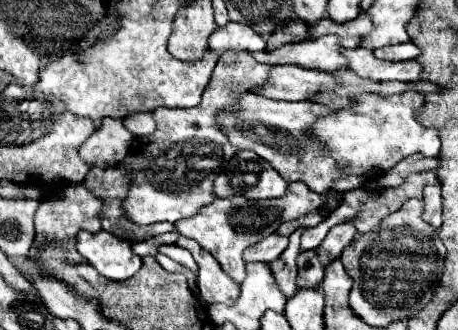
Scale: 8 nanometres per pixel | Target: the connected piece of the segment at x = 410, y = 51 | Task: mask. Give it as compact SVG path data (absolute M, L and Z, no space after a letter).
M401 43L401 45L389 45L389 47L375 49L373 53L377 59L385 59L385 61L409 61L419 55L419 49L413 43Z

